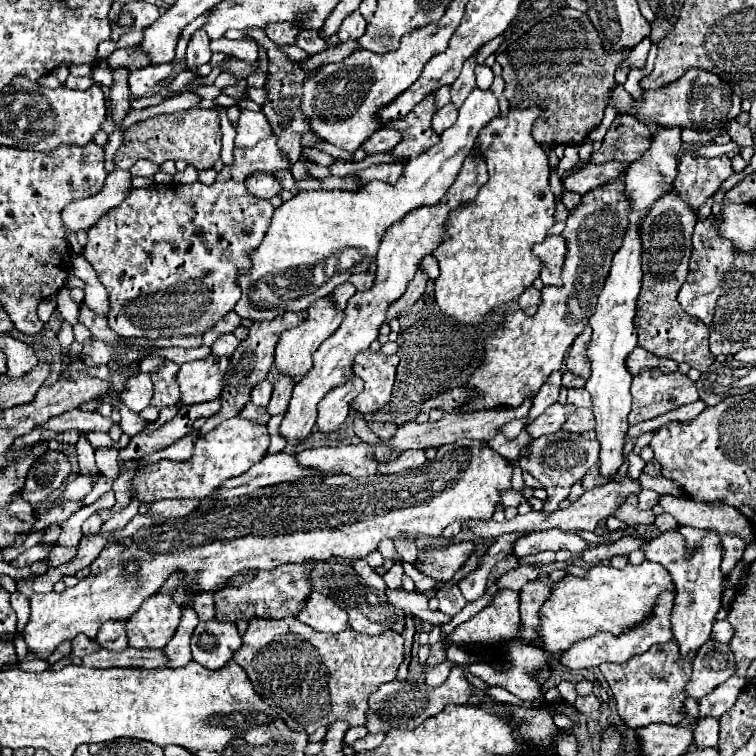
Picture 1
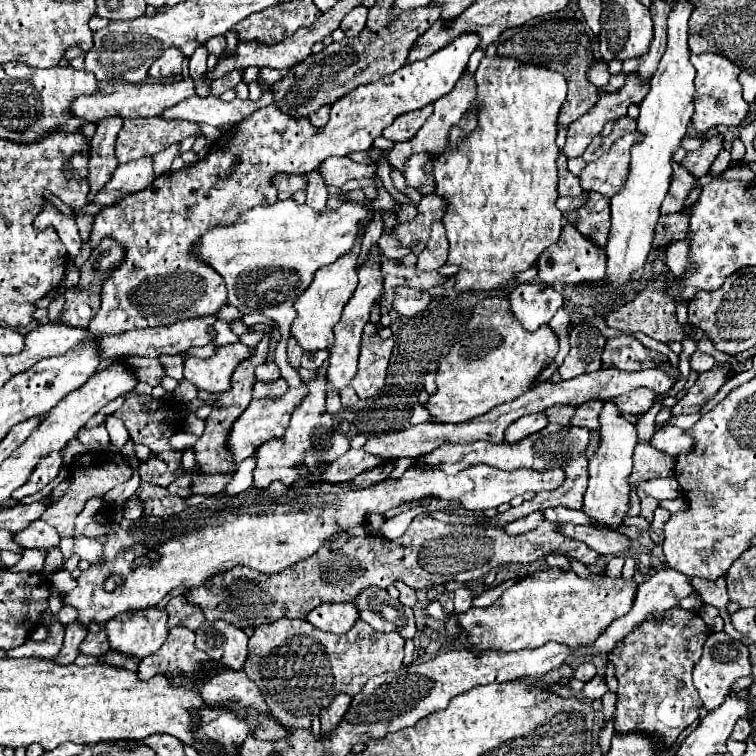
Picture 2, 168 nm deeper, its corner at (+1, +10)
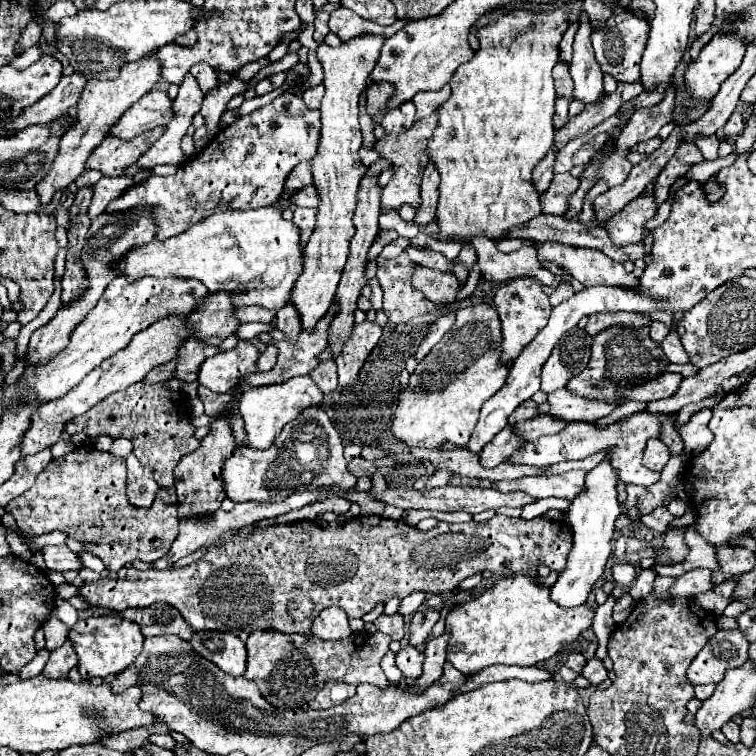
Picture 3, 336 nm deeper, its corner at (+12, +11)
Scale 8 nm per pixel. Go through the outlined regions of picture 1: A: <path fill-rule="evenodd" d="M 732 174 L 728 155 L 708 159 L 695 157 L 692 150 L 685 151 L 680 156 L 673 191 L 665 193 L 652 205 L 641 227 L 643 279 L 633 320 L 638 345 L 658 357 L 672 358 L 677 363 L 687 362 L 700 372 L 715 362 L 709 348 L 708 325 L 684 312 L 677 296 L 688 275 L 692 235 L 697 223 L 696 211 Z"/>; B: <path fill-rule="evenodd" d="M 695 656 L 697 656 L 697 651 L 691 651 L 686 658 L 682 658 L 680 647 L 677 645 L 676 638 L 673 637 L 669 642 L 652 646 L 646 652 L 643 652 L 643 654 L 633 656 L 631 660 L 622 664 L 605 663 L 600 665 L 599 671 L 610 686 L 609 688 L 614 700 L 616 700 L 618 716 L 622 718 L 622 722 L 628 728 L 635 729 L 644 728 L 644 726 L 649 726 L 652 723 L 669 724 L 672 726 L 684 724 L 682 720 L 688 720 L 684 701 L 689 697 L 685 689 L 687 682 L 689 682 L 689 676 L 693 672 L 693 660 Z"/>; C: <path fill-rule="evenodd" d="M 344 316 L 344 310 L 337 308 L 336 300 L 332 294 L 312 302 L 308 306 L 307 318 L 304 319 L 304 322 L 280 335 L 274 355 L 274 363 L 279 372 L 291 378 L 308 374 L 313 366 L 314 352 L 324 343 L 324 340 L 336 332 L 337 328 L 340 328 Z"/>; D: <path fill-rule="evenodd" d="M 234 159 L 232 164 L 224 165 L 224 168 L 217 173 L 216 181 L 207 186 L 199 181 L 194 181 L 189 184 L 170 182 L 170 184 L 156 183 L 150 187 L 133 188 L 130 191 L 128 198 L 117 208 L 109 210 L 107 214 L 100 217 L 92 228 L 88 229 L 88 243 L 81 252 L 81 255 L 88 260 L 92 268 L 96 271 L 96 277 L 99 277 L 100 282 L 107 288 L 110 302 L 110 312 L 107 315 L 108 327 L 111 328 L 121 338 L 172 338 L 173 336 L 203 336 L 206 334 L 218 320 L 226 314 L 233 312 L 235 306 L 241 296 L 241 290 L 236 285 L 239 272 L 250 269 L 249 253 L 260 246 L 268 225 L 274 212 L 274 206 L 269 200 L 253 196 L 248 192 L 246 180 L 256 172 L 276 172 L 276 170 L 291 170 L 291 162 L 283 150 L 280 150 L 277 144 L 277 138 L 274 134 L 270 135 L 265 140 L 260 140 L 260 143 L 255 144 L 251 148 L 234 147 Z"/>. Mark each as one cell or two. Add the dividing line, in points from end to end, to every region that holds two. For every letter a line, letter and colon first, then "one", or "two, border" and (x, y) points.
A: two, border (672, 191), (684, 201), (695, 211)
B: one
C: one
D: one

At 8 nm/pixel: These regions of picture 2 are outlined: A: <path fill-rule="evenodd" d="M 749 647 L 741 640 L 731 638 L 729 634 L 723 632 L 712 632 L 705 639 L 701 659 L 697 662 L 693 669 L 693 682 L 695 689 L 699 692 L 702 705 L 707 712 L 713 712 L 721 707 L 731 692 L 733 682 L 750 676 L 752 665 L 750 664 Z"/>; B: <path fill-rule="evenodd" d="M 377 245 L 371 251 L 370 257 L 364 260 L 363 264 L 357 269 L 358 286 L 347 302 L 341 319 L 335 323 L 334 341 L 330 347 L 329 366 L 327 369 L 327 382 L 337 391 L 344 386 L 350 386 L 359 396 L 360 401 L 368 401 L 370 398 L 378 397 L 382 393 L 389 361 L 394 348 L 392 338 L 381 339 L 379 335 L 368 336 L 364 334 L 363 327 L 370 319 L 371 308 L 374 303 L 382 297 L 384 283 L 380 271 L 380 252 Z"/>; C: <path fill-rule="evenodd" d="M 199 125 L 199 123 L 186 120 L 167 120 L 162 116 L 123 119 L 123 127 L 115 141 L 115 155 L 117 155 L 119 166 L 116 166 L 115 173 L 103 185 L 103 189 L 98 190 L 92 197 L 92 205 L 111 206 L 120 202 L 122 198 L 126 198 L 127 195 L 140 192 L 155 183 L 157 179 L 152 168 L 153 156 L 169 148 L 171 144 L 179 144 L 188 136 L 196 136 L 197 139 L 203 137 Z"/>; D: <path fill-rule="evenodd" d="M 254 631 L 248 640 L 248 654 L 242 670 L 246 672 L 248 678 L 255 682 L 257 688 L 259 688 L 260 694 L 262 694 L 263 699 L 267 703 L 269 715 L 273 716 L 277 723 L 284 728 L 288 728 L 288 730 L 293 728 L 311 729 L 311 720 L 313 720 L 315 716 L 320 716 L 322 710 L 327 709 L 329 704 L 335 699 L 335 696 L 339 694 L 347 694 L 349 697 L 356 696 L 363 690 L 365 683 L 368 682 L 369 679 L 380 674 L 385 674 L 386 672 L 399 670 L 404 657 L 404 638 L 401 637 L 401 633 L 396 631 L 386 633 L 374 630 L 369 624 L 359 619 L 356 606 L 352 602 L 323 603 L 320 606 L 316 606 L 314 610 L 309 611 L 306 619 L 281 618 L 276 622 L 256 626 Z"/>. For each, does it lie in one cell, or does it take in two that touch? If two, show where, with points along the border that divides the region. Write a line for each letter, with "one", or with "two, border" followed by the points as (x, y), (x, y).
A: one
B: two, border (363, 333), (359, 344), (356, 374), (350, 380), (350, 385)
C: two, border (152, 157), (144, 155), (119, 164)
D: two, border (306, 618), (313, 625), (332, 633), (346, 632), (358, 619)

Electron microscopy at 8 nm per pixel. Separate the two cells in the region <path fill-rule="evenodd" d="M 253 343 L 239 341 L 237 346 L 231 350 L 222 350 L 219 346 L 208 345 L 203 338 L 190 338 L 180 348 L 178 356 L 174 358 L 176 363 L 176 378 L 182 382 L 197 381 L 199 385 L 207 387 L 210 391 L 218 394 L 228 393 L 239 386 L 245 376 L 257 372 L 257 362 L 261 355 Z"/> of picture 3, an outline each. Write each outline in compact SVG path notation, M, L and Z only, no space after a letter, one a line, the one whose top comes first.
M193 336L184 343L173 360L177 368L176 378L184 383L197 381L202 363L221 351L223 350L219 346L208 345L203 338Z
M239 341L231 350L209 357L200 367L197 382L218 394L228 393L239 386L245 376L257 372L261 355L253 343Z

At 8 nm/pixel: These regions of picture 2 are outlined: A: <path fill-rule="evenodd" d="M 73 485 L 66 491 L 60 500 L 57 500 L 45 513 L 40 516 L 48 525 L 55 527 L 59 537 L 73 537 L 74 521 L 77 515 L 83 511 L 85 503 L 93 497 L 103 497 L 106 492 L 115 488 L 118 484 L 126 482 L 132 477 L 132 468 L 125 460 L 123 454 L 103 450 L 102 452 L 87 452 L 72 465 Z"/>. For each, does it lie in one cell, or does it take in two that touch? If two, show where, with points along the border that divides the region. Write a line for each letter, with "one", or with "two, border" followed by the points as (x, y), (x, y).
A: one

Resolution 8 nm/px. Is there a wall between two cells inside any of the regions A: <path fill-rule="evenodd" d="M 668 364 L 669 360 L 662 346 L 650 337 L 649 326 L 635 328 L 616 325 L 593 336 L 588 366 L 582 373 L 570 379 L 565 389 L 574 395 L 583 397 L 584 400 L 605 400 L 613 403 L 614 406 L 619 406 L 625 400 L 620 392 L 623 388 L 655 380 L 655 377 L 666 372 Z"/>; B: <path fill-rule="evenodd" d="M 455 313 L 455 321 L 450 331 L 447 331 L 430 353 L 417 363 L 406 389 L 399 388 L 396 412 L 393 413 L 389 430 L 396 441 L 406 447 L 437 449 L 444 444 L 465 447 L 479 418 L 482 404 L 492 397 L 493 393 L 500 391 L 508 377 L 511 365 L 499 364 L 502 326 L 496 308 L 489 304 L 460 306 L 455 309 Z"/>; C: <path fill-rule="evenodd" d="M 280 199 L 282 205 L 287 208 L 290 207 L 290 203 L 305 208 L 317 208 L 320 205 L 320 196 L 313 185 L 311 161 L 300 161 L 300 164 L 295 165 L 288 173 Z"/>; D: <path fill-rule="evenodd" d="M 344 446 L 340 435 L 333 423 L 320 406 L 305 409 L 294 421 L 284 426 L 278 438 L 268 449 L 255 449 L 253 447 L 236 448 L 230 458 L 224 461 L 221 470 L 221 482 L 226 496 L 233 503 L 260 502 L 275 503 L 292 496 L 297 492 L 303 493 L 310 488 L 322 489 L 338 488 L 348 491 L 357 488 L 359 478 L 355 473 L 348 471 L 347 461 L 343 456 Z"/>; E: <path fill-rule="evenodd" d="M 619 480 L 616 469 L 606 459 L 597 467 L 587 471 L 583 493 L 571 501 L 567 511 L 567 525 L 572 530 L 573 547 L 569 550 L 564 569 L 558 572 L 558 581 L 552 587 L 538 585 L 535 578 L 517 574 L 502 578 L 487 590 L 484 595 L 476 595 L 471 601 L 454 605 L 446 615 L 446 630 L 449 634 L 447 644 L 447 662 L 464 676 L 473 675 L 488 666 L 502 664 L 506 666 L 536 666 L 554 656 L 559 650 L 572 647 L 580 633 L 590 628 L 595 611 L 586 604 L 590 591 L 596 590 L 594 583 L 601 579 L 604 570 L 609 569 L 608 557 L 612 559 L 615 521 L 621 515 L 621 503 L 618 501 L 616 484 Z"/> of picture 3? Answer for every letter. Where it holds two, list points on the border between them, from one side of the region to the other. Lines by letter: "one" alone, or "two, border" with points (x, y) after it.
A: one
B: one
C: two, border (312, 184), (299, 188), (291, 196), (292, 202)
D: one
E: two, border (549, 587), (549, 597), (561, 608), (566, 610), (585, 604)

